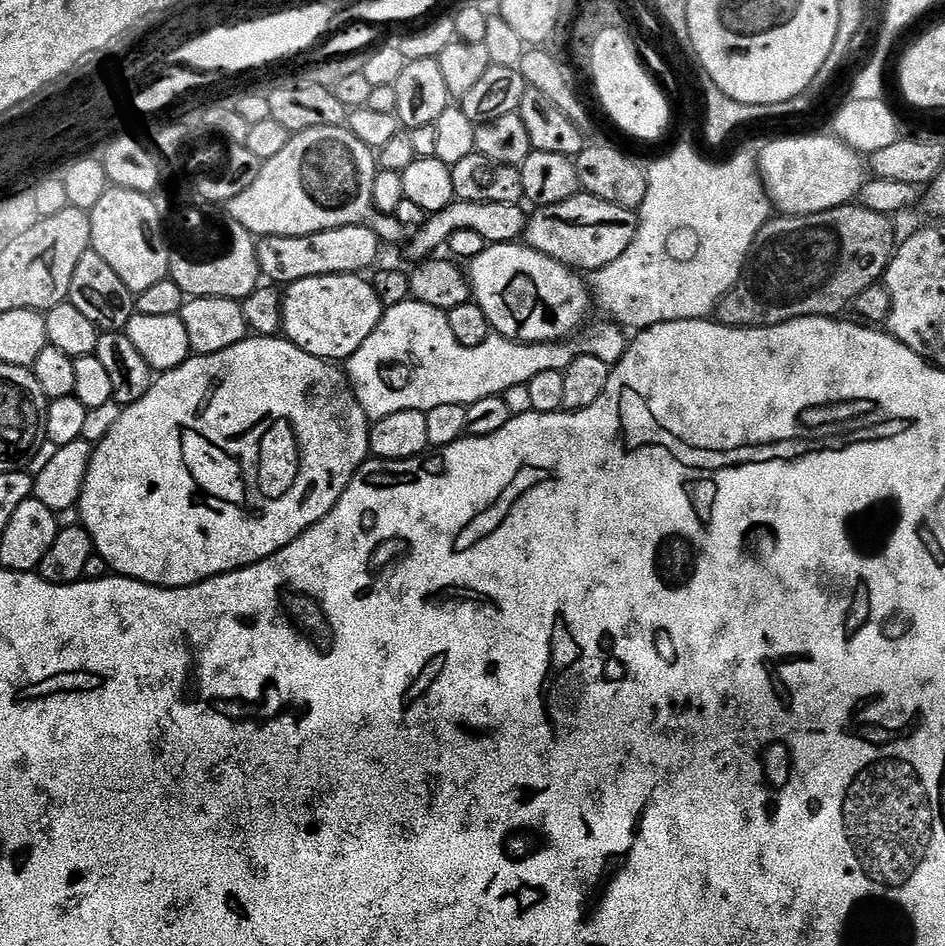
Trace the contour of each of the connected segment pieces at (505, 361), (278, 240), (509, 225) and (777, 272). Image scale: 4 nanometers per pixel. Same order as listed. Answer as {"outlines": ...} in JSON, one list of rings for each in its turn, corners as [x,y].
{"outlines":[[[[409,298],[398,306],[384,309],[384,316],[378,322],[374,334],[370,334],[370,338],[366,338],[366,342],[362,342],[362,346],[358,346],[355,354],[346,361],[346,375],[362,410],[369,421],[375,422],[390,414],[398,414],[398,410],[429,412],[434,410],[434,406],[467,406],[482,398],[502,395],[512,386],[527,384],[535,374],[547,370],[563,372],[566,366],[570,366],[571,362],[582,355],[599,358],[609,366],[615,366],[624,357],[628,337],[620,327],[604,324],[585,334],[568,341],[536,344],[522,344],[493,334],[481,346],[466,347],[458,342],[454,334],[450,334],[448,313]]],[[[368,224],[338,226],[334,230],[305,236],[261,236],[256,240],[260,275],[276,286],[287,286],[302,278],[363,273],[363,268],[371,269],[377,263],[375,260],[380,256],[380,248],[380,235]]],[[[453,200],[450,206],[446,206],[440,212],[433,212],[424,223],[411,233],[408,252],[413,256],[413,261],[419,262],[447,245],[448,240],[456,231],[470,230],[480,234],[488,244],[511,244],[519,241],[524,234],[524,228],[528,225],[529,213],[523,212],[520,204],[510,202],[466,202],[465,200]]],[[[859,202],[843,204],[830,210],[822,210],[818,214],[806,214],[805,216],[780,214],[775,218],[769,219],[768,223],[762,226],[762,230],[757,234],[756,240],[752,244],[752,252],[748,256],[748,263],[744,265],[744,273],[740,276],[740,280],[724,295],[723,300],[717,304],[714,313],[715,319],[731,328],[769,328],[770,326],[778,326],[791,320],[797,320],[803,316],[839,317],[843,313],[840,311],[847,304],[848,307],[855,305],[858,294],[862,294],[862,290],[874,286],[887,272],[888,264],[892,261],[894,249],[898,244],[898,236],[892,233],[892,224],[894,224],[893,217],[876,214],[874,210],[866,210]]]]}

